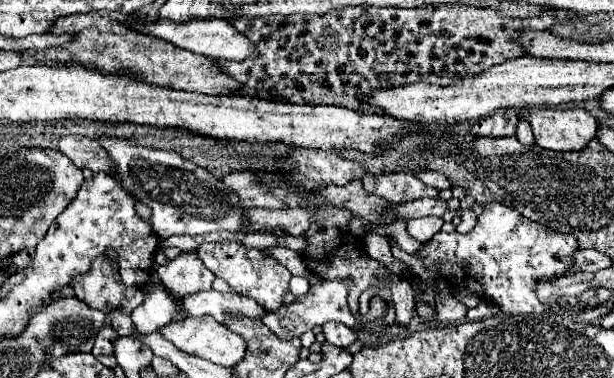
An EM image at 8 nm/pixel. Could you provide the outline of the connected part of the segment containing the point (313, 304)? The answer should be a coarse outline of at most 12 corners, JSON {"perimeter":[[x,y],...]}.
{"perimeter":[[351,278],[323,280],[261,320],[283,340],[331,320],[357,330]]}

